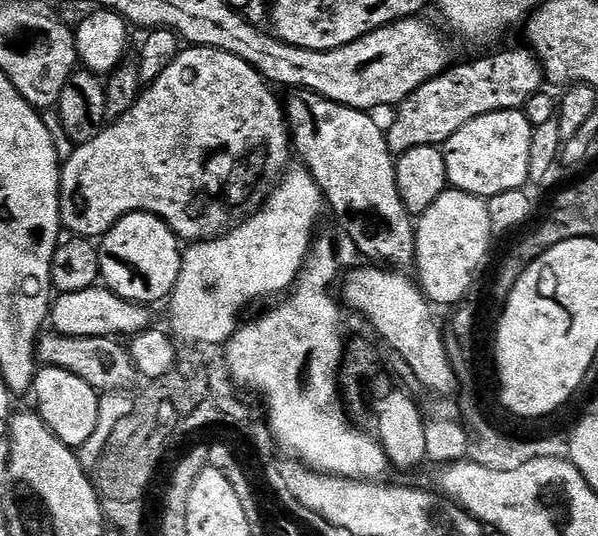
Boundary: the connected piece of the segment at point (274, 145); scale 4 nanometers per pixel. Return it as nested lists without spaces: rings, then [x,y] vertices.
[[[186,47],[179,52],[178,57],[168,67],[164,67],[162,74],[156,80],[149,82],[138,94],[135,105],[124,115],[111,120],[101,128],[94,139],[77,146],[74,154],[64,161],[61,166],[62,182],[60,183],[60,211],[62,212],[62,228],[73,236],[87,239],[98,239],[109,231],[114,224],[129,213],[151,213],[158,217],[173,231],[174,236],[186,243],[208,241],[211,237],[220,237],[235,223],[245,221],[253,213],[265,206],[270,193],[276,188],[283,174],[291,164],[292,138],[290,127],[286,123],[286,110],[283,102],[278,101],[267,81],[260,76],[244,59],[236,55],[228,55],[228,51],[219,49],[199,49]]]

